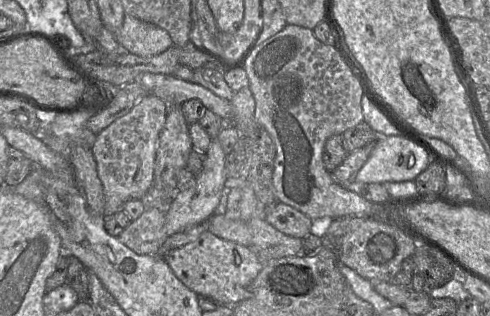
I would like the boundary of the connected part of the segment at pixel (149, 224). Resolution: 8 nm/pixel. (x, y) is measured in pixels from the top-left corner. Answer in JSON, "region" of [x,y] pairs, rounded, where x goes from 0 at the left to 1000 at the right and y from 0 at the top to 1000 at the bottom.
{"region":[[[300,655],[276,699],[259,712],[241,756],[282,807],[320,810],[339,759],[337,668]]]}

